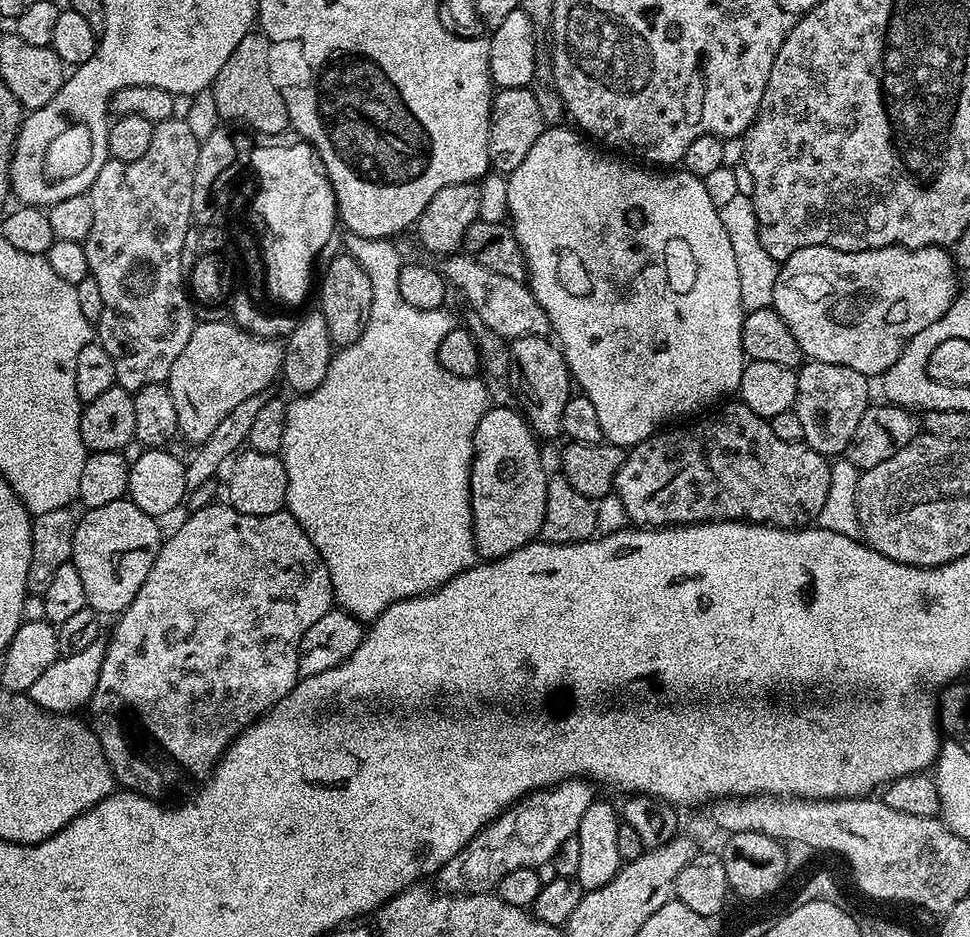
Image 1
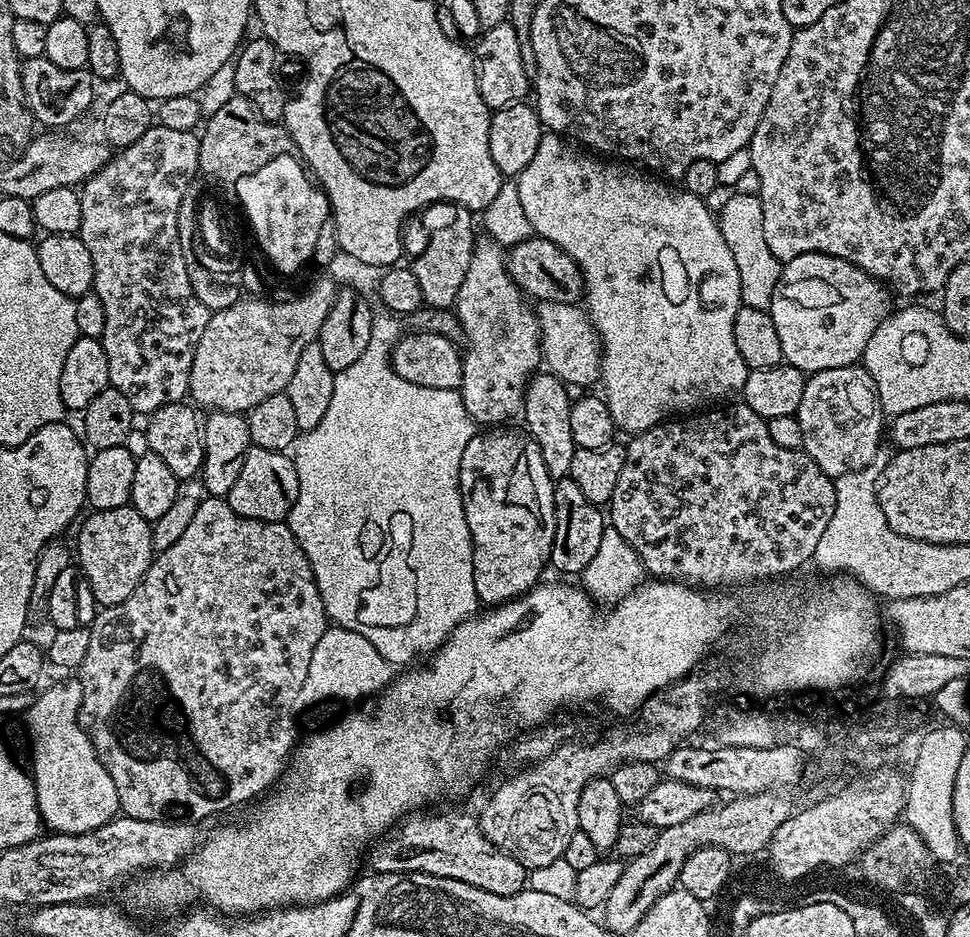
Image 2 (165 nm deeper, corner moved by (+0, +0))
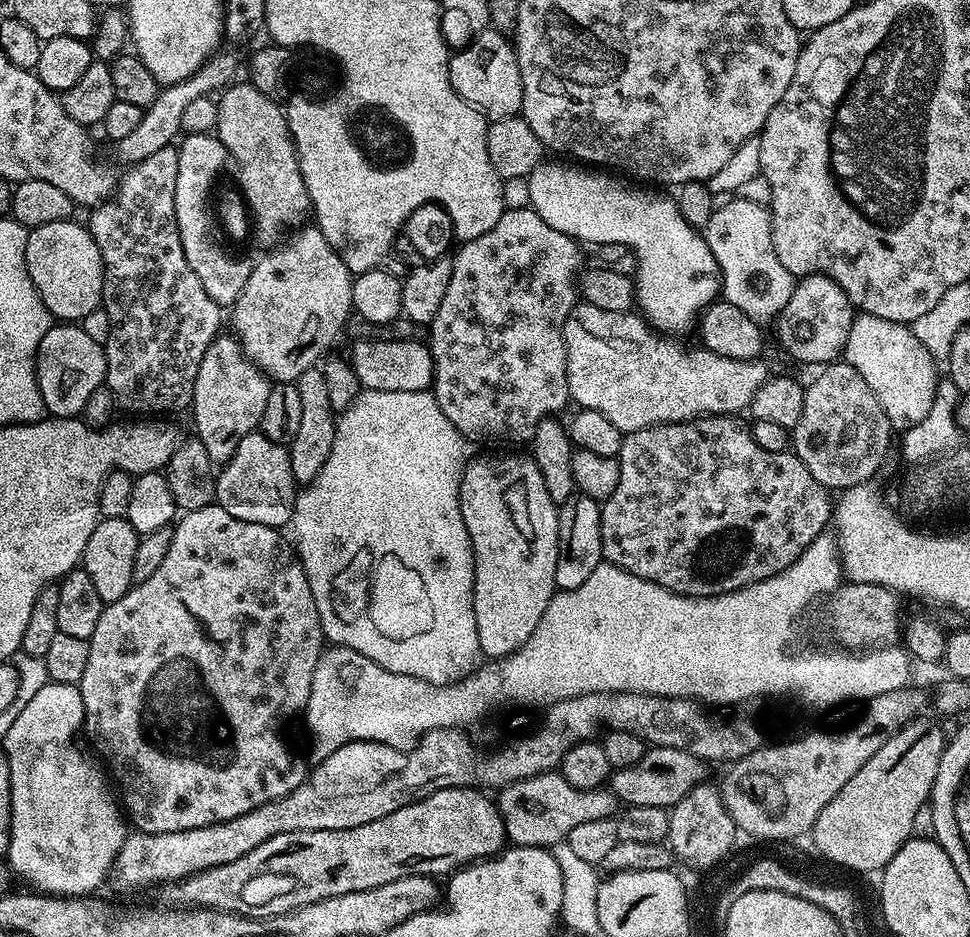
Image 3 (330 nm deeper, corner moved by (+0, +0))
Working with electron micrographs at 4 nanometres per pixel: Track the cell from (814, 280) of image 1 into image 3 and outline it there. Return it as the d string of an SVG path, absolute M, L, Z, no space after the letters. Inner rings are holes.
M805 276L783 304L784 309L778 312L780 344L794 359L804 364L827 366L843 353L854 319L854 309L833 280L825 276Z

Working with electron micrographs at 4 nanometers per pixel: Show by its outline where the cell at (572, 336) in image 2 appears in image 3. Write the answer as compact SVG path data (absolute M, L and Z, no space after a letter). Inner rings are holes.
M587 302L577 303L572 309L572 313L566 318L564 323L564 345L566 346L566 378L568 379L568 395L573 405L585 408L586 410L598 410L598 414L603 414L622 433L637 432L643 428L649 428L655 424L681 424L684 420L697 420L700 416L731 416L740 414L748 407L748 403L758 394L758 390L770 377L770 370L763 364L763 359L755 360L735 360L734 358L722 358L714 354L710 349L703 346L687 348L684 344L679 344L679 339L671 335L657 332L643 315L631 312L615 312L614 310L598 310L598 306Z

